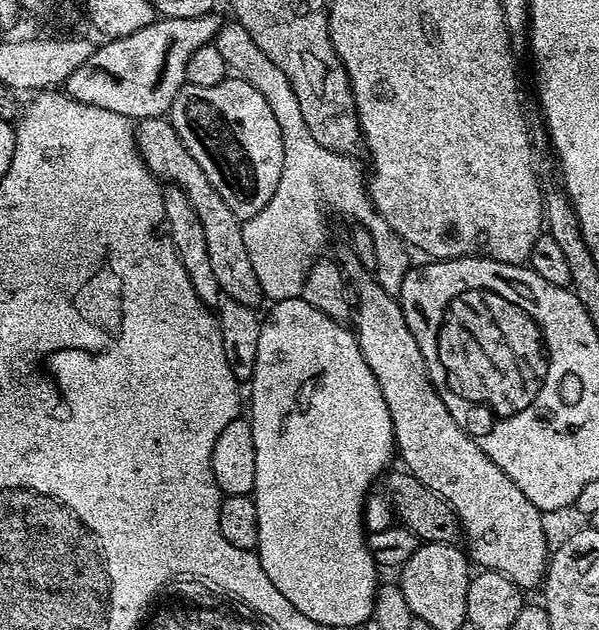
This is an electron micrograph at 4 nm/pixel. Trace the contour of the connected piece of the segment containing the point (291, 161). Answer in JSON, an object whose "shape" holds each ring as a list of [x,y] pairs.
{"shape":[[[237,23],[223,24],[222,30],[218,32],[212,44],[220,51],[220,55],[224,55],[224,63],[227,67],[242,80],[252,83],[252,87],[256,87],[256,91],[266,95],[271,105],[274,106],[274,114],[282,128],[284,171],[280,175],[276,195],[272,195],[272,199],[268,199],[268,203],[259,213],[241,222],[246,252],[248,252],[248,258],[252,262],[254,273],[260,281],[263,294],[272,301],[283,301],[301,294],[308,270],[321,254],[319,252],[326,243],[325,209],[330,209],[338,213],[347,213],[348,216],[358,221],[356,223],[359,226],[369,231],[374,241],[374,249],[376,249],[375,277],[384,291],[399,296],[403,289],[404,277],[406,277],[407,271],[412,268],[412,261],[409,257],[411,254],[402,238],[392,231],[392,227],[388,227],[388,221],[376,211],[370,199],[364,173],[358,170],[357,163],[353,161],[355,158],[320,147],[320,143],[316,143],[316,139],[312,139],[304,119],[292,104],[294,93],[292,83],[288,83],[288,75],[284,75],[284,71],[280,71],[280,67],[276,67],[276,63],[272,63],[272,59],[268,59],[268,55],[264,55],[264,51],[260,51],[260,47],[256,47],[256,43],[252,43],[248,31],[244,31],[242,25]]]}

